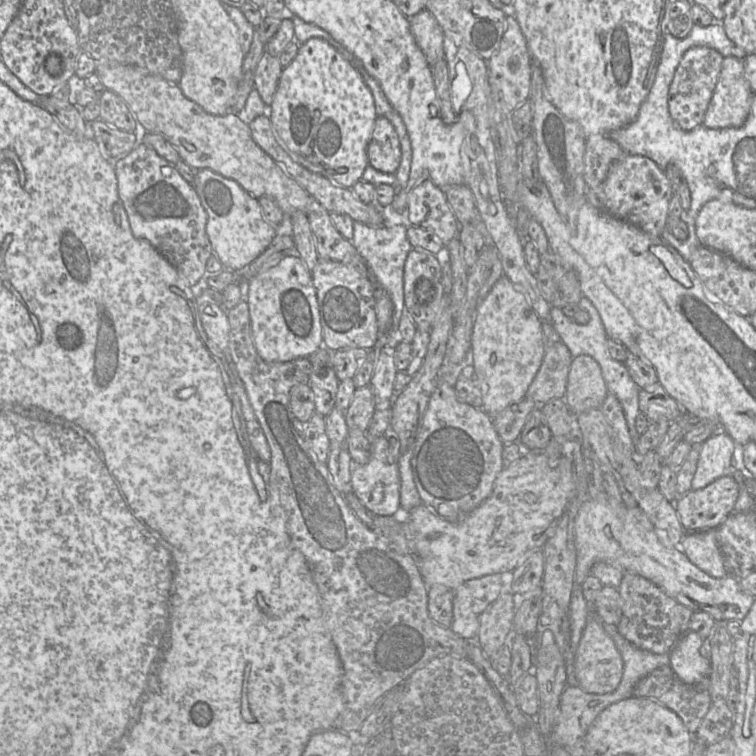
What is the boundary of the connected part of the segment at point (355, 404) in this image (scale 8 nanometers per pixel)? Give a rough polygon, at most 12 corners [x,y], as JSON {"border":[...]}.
{"border":[[370,385],[356,388],[345,412],[348,430],[367,432],[375,410]]}

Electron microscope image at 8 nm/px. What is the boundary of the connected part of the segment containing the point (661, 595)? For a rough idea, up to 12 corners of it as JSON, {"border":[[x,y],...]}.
{"border":[[625,572],[618,632],[669,653],[693,610]]}

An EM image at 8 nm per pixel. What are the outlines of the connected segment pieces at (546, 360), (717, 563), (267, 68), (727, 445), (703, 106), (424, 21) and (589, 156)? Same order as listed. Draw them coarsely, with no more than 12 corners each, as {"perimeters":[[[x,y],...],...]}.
{"perimeters":[[[562,341],[546,346],[524,398],[564,398],[572,359]],[[715,530],[687,531],[679,548],[714,578],[729,575]],[[267,51],[256,67],[254,88],[267,106],[283,67]],[[717,431],[700,448],[691,490],[730,475],[735,441]],[[688,49],[671,82],[668,110],[684,131],[702,124],[723,56]],[[428,10],[408,18],[432,67],[444,58],[443,31]],[[602,134],[587,136],[584,181],[598,187],[624,154]]]}

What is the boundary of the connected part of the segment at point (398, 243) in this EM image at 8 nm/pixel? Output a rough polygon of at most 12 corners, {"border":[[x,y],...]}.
{"border":[[354,223],[350,240],[393,303],[390,329],[372,349],[394,345],[405,310],[405,225]]}

